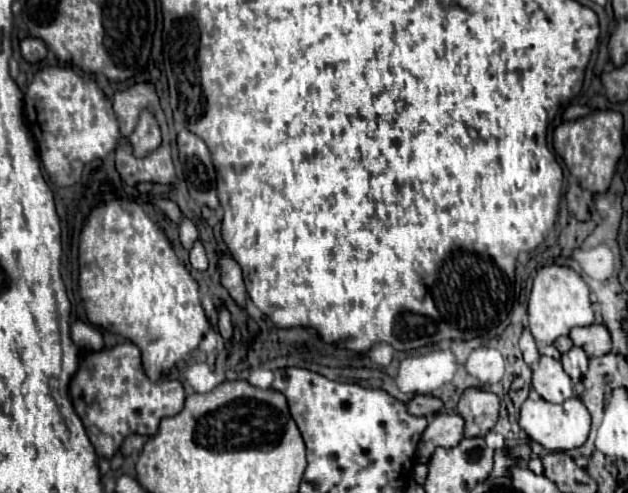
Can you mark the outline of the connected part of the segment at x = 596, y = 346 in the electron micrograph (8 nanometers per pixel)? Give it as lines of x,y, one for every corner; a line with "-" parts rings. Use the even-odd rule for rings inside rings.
603,325
573,327
569,337
577,347
583,347
593,357
599,357
611,351
611,337

